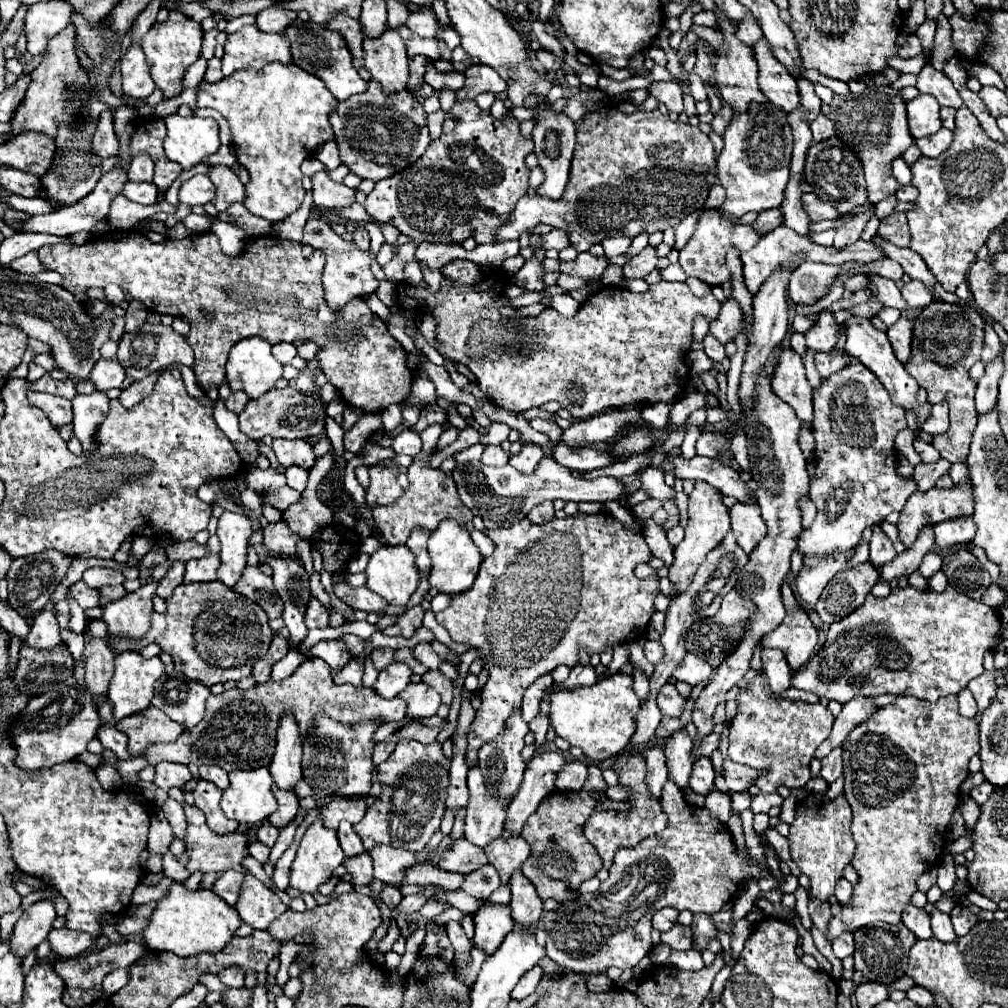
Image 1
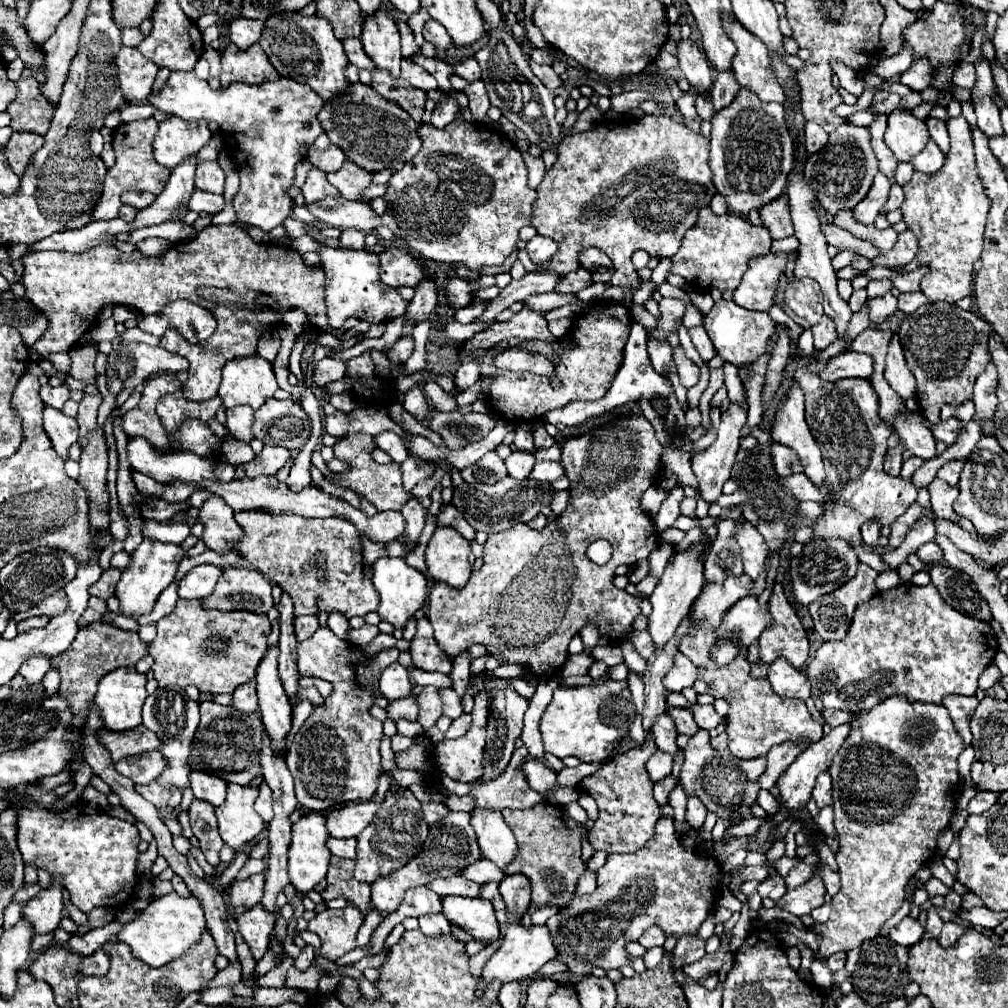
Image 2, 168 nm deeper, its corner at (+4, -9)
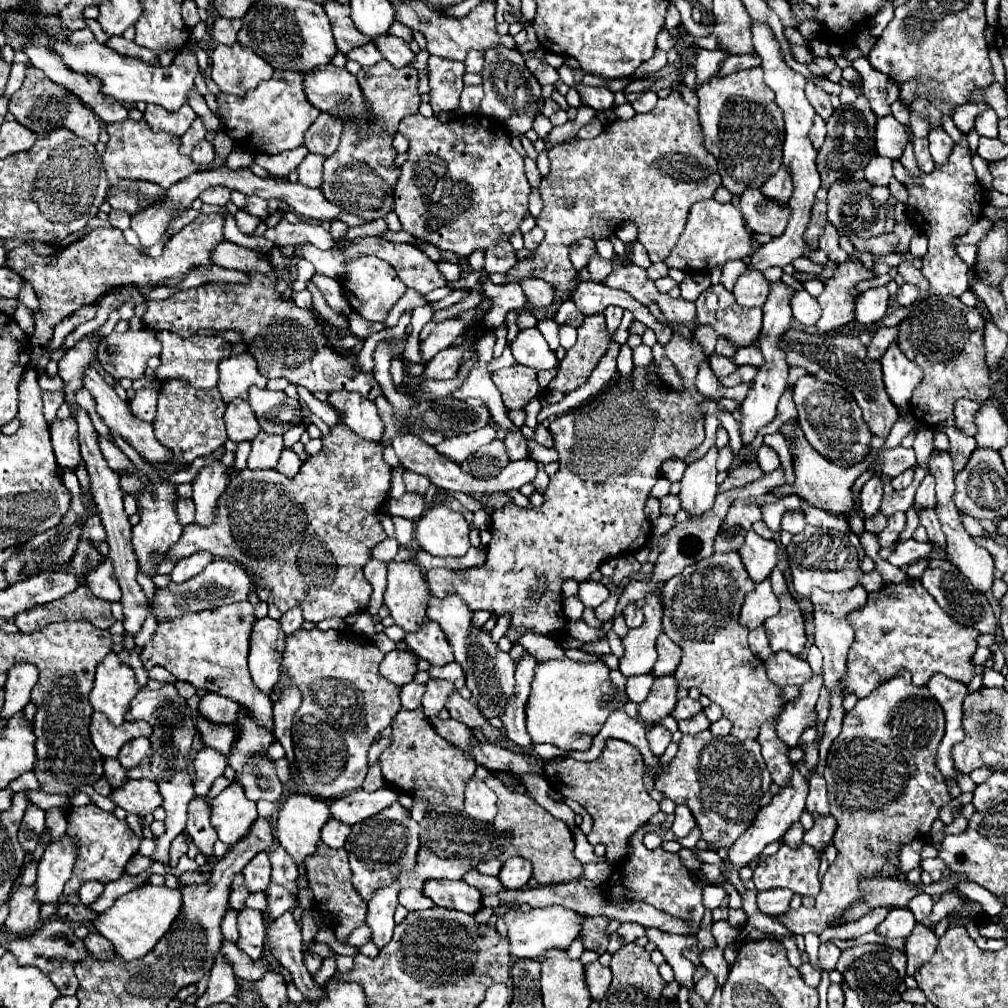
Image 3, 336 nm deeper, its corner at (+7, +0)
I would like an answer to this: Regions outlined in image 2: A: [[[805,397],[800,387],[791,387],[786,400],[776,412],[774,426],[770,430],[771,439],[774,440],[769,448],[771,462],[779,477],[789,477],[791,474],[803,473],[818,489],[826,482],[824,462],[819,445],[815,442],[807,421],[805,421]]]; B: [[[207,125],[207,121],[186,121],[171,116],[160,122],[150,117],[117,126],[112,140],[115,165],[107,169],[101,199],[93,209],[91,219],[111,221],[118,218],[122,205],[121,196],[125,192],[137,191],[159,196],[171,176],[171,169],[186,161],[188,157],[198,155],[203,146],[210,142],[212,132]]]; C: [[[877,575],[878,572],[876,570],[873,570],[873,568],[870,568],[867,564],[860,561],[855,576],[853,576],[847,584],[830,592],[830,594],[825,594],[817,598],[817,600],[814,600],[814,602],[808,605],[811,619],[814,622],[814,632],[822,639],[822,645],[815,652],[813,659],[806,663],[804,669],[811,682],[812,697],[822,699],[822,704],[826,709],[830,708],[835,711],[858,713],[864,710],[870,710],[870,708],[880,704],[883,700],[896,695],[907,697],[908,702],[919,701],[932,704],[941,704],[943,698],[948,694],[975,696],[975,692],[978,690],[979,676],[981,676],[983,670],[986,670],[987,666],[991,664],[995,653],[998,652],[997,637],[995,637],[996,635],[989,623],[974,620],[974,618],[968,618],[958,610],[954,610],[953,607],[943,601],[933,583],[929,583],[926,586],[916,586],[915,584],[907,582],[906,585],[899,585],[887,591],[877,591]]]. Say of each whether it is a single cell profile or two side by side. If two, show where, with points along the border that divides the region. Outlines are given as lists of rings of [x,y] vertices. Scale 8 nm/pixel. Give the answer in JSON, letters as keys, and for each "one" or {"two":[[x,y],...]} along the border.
{"A":{"two":[[774,442],[786,445],[794,452],[801,462],[802,472]]},"B":{"two":[[158,122],[157,129],[152,137],[152,156],[160,164],[170,169]]},"C":{"two":[[878,592],[854,610],[848,629],[842,639],[822,641]]}}

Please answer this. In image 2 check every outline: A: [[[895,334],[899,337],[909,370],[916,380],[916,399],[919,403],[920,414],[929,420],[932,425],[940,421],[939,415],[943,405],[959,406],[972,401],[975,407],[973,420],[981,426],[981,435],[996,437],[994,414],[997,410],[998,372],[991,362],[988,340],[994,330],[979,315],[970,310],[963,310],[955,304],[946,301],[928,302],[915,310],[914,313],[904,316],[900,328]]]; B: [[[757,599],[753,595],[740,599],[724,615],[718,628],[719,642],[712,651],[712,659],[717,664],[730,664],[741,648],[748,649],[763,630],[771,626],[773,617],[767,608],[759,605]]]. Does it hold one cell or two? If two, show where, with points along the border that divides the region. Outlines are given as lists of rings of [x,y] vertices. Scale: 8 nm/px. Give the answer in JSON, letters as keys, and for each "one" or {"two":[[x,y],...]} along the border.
{"A":{"two":[[989,360],[986,367],[974,381],[972,400]]},"B":"one"}

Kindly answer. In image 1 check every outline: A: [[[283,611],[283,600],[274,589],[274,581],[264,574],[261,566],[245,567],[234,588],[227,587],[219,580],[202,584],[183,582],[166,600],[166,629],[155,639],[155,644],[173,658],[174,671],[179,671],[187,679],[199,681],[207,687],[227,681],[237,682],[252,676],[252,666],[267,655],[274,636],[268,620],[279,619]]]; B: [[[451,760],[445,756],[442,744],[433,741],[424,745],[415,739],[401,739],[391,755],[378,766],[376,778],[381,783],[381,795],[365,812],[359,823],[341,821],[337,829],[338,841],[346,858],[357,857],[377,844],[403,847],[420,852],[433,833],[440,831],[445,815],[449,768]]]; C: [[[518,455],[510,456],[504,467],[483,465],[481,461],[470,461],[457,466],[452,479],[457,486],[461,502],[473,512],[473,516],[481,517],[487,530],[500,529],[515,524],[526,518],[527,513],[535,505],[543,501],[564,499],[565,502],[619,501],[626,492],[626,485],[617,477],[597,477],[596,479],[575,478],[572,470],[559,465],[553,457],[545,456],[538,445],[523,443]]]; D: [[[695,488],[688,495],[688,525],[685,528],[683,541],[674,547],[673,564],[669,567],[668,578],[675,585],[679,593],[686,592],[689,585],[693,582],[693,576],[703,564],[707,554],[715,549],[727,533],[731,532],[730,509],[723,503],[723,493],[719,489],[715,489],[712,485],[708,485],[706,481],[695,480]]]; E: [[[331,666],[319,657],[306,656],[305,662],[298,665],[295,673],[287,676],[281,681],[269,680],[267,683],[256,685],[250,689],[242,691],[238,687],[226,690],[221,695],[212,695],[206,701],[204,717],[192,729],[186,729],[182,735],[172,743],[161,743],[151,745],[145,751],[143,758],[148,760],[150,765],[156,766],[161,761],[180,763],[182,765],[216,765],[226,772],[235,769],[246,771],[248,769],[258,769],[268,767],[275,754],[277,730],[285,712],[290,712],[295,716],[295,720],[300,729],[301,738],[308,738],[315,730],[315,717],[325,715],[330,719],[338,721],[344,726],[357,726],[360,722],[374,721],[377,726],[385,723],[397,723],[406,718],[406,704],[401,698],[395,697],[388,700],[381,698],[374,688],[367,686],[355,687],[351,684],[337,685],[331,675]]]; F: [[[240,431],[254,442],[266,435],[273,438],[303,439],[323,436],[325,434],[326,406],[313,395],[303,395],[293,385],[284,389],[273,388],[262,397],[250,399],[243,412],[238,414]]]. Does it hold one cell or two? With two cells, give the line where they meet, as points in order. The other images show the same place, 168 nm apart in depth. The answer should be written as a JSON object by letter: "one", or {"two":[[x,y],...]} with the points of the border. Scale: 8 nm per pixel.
{"A":{"two":[[234,588],[236,592],[243,594],[258,604],[268,619]]},"B":{"two":[[353,824],[352,829],[367,850]]},"C":{"two":[[544,455],[533,472],[523,473],[508,464]]},"D":"one","E":"one","F":"one"}

